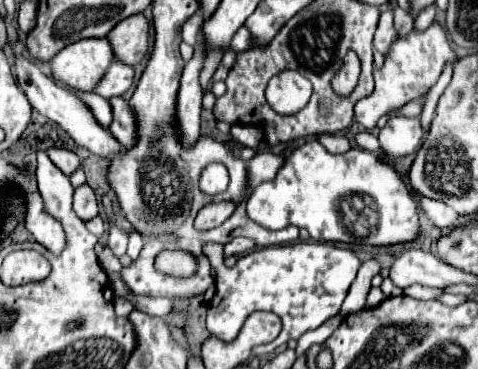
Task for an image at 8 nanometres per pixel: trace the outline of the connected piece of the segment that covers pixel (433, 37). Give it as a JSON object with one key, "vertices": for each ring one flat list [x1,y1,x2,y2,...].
{"vertices":[[432,22,432,26,424,32,410,32,406,40,396,40,390,54,384,60,384,66,380,70,374,70,374,92,354,106,354,114,388,114,390,110,398,110,410,100,420,98,426,94,442,74,444,62,454,62,456,54,452,50,452,44,446,36,446,30]]}

